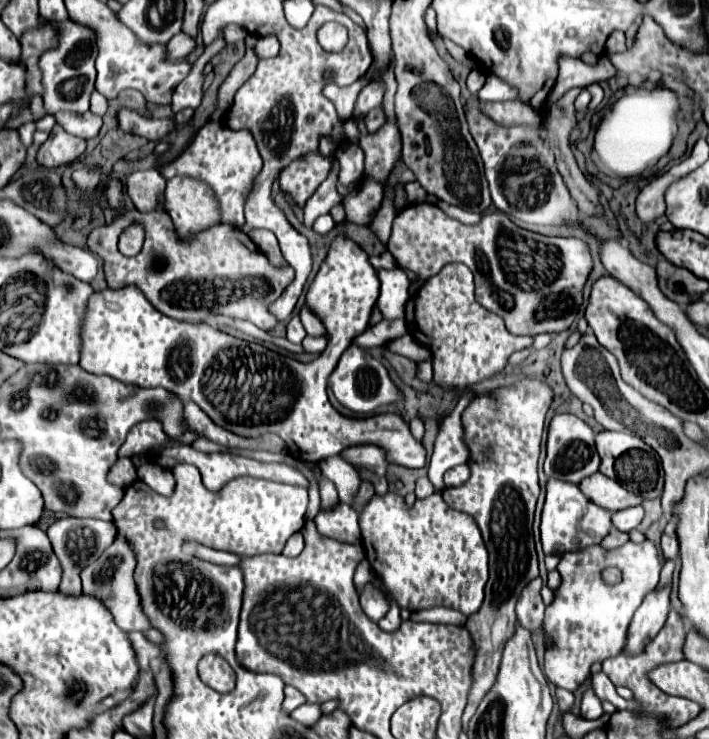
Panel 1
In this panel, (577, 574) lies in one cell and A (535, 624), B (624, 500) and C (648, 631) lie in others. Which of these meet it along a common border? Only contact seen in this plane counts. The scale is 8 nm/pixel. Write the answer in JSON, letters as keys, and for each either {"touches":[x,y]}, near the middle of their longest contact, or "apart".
{"A":{"touches":[542,624]},"B":"apart","C":{"touches":[625,635]}}

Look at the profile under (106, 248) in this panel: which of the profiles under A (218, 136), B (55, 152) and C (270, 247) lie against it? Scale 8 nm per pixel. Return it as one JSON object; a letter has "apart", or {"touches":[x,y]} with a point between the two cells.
{"A":{"touches":[229,225]},"B":"apart","C":{"touches":[263,253]}}

